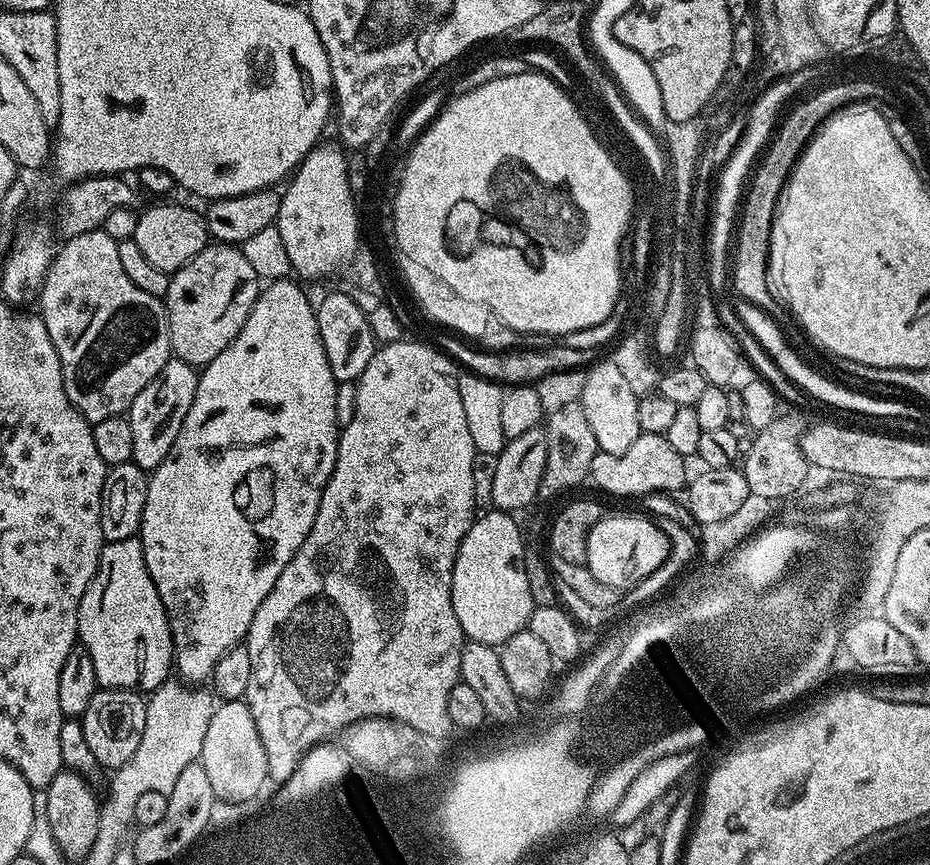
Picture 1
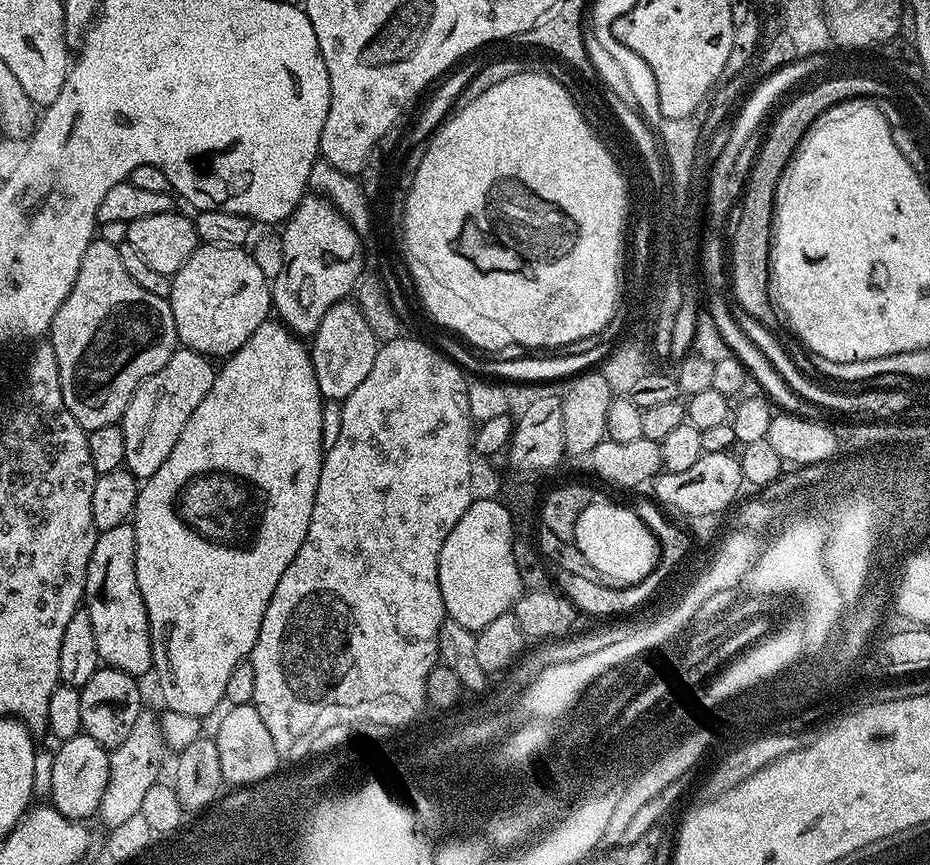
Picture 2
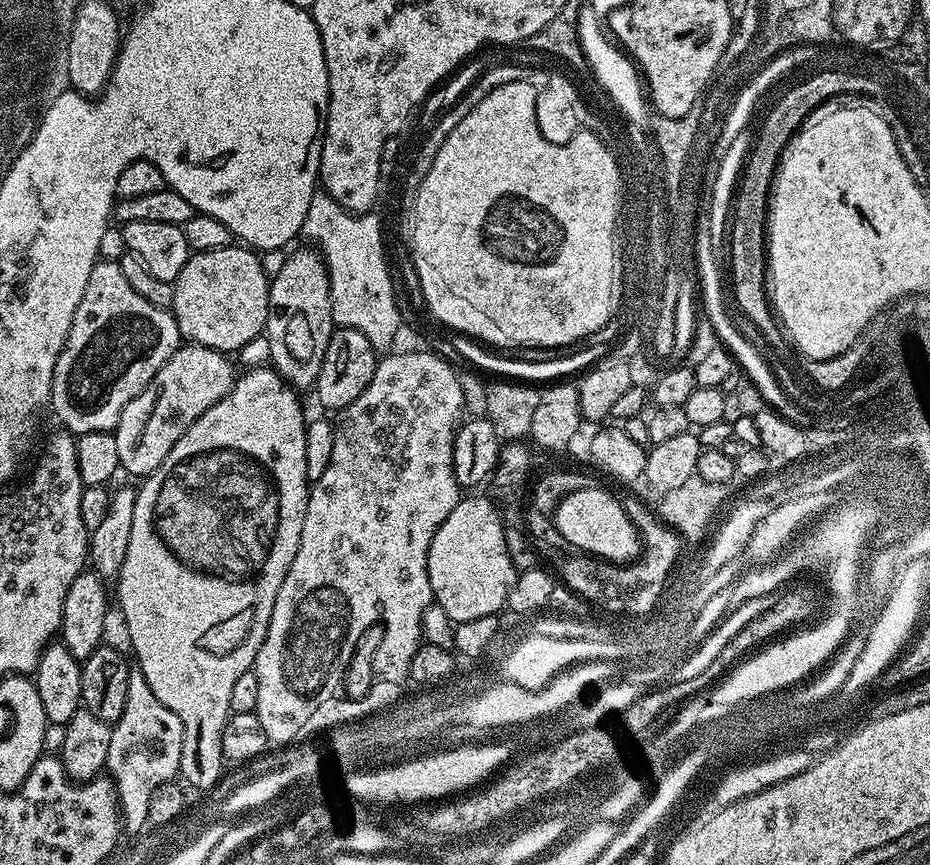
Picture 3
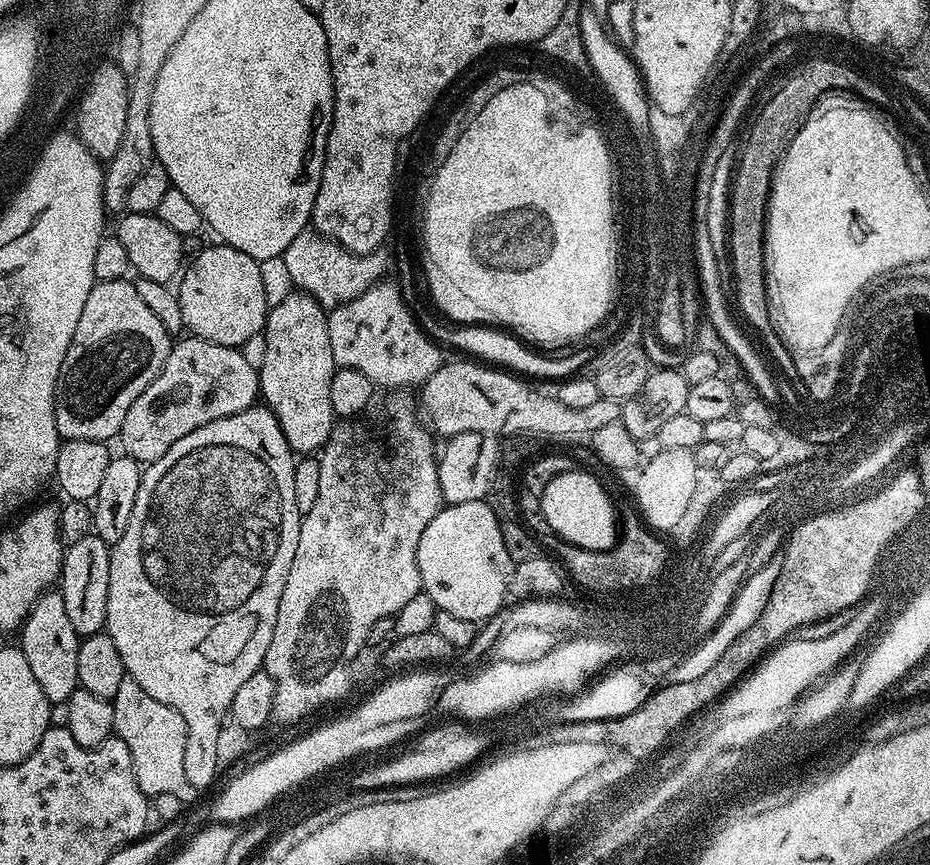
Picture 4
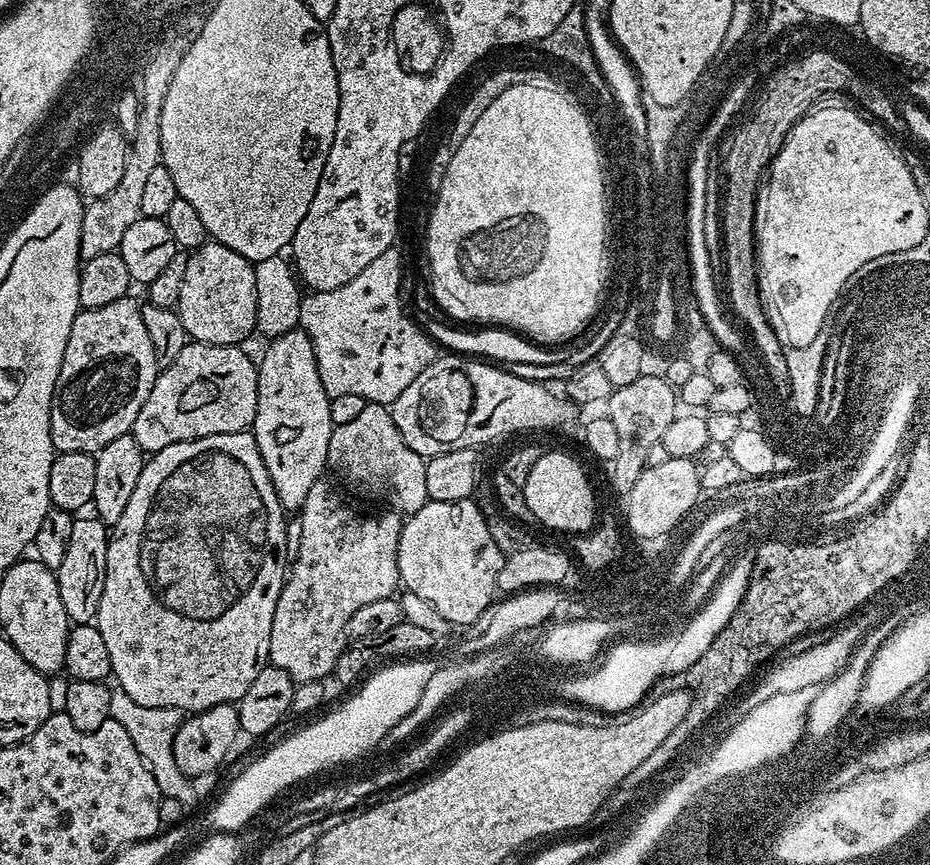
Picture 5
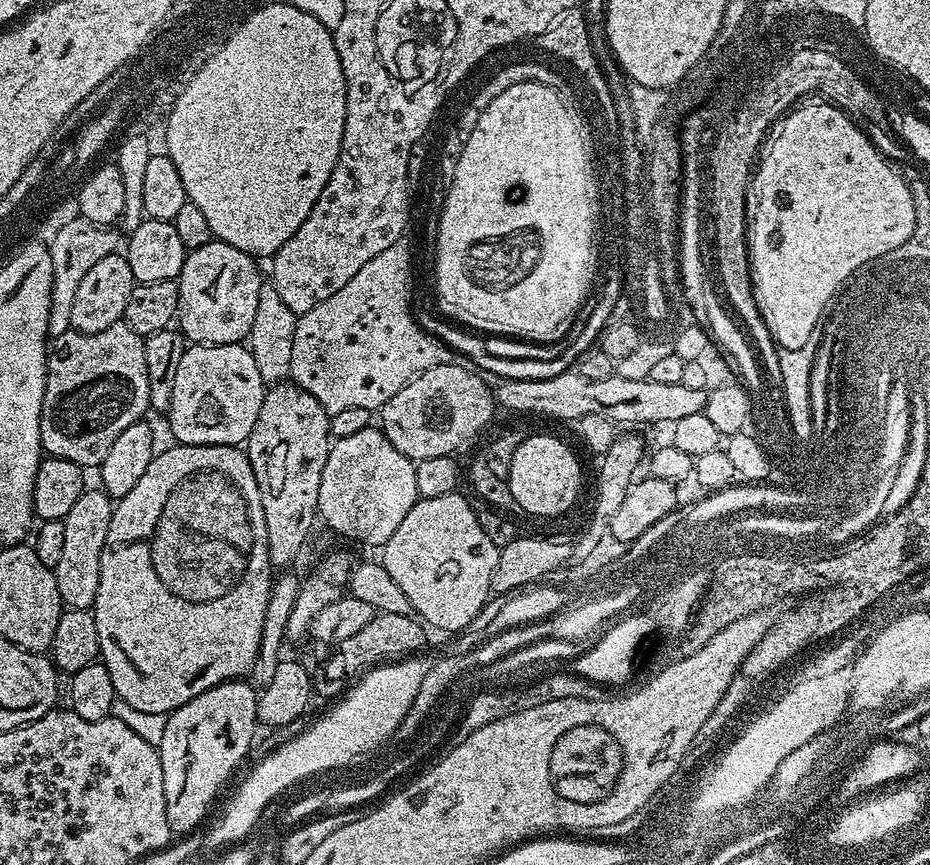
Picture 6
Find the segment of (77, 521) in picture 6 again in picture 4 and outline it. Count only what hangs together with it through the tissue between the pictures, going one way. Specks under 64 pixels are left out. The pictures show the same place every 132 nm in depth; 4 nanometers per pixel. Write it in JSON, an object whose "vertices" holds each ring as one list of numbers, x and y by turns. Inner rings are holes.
{"vertices":[[90,534,86,538,78,538,78,542,65,547,58,590,62,594,62,602,66,602,66,615,69,616,74,630,82,638,105,631,111,557,110,545,102,542,102,538,98,538,95,534]]}

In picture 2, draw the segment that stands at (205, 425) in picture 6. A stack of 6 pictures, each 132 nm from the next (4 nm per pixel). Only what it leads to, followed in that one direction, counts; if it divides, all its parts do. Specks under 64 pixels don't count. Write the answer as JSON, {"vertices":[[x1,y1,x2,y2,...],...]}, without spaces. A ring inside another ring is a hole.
{"vertices":[[183,346,177,347,176,353,146,382,138,386,138,390,130,398,130,402,124,411,122,427,126,438,126,458,124,467,143,482,151,478,158,466,170,458,170,450,174,450,178,438,182,435,182,429,186,422,190,422,190,414,206,394,210,394,210,386,214,382,217,369,212,368,213,361]]}

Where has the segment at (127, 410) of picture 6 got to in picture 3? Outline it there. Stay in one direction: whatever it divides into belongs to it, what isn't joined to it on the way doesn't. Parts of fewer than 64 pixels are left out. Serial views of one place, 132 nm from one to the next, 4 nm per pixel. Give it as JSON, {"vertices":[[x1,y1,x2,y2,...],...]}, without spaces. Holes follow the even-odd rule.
{"vertices":[[100,260,94,266,94,270,90,270,90,282,86,282,86,294,82,294,82,302,78,302,78,310,74,310,70,334,66,334,66,342,62,346,62,354,58,354,58,362,54,366,52,398,50,401,51,411,56,411,57,418,64,423,61,425,73,434,81,432,112,432,122,418,122,410,126,410,126,406,135,396,142,394,144,387,152,381,154,374,158,374,158,370,162,370,162,366,176,353,176,349,180,347,181,343,182,337,178,330,178,322,171,311,167,308,154,306,154,302,146,302,146,298,142,298,142,294,138,294,138,290,134,290,134,286,130,286,130,282,126,282,126,278,122,275,122,270,117,261]]}

